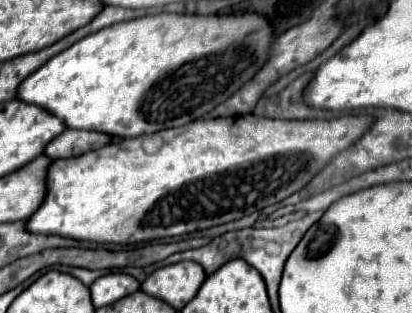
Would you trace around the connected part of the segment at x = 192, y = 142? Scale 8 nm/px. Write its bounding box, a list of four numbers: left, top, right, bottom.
[26,114,370,244]

